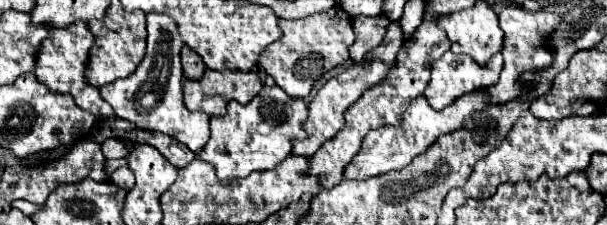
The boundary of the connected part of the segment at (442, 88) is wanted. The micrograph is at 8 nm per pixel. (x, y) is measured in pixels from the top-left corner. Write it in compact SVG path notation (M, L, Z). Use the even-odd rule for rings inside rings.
M445 52L437 62L433 62L431 66L431 80L423 92L423 96L427 98L429 106L431 108L445 108L449 106L451 102L455 102L459 96L467 94L467 92L473 92L473 90L479 90L479 88L489 88L493 86L497 80L499 80L499 74L501 74L501 66L503 66L503 58L501 54L493 56L493 60L485 66L479 66L477 62L473 62L469 56L457 56L453 52Z

